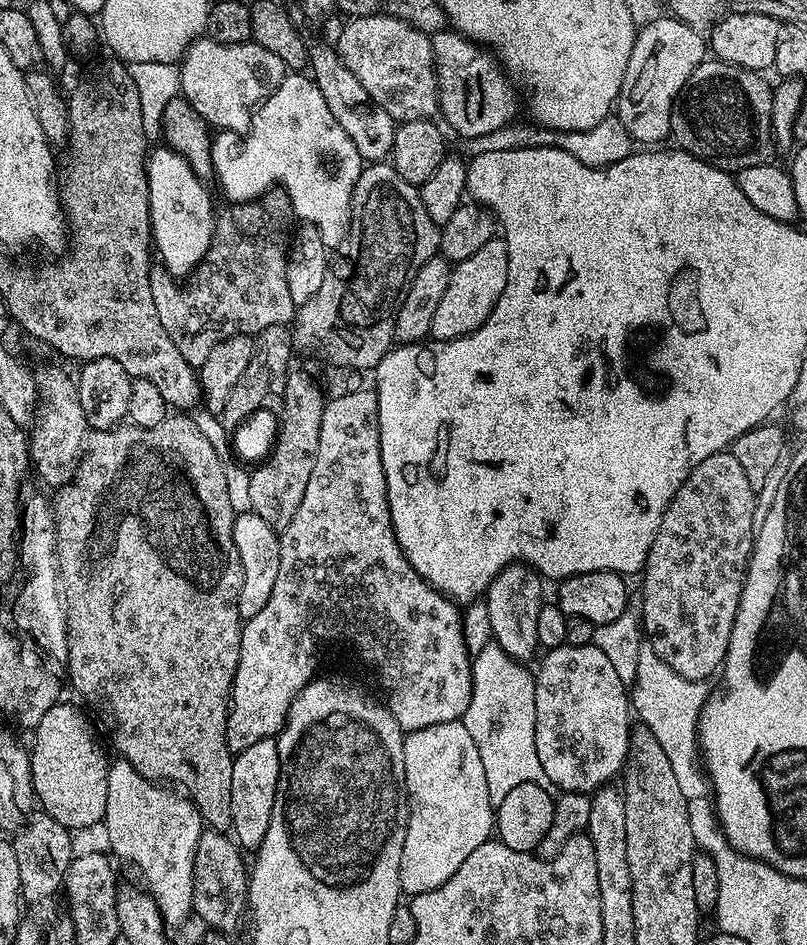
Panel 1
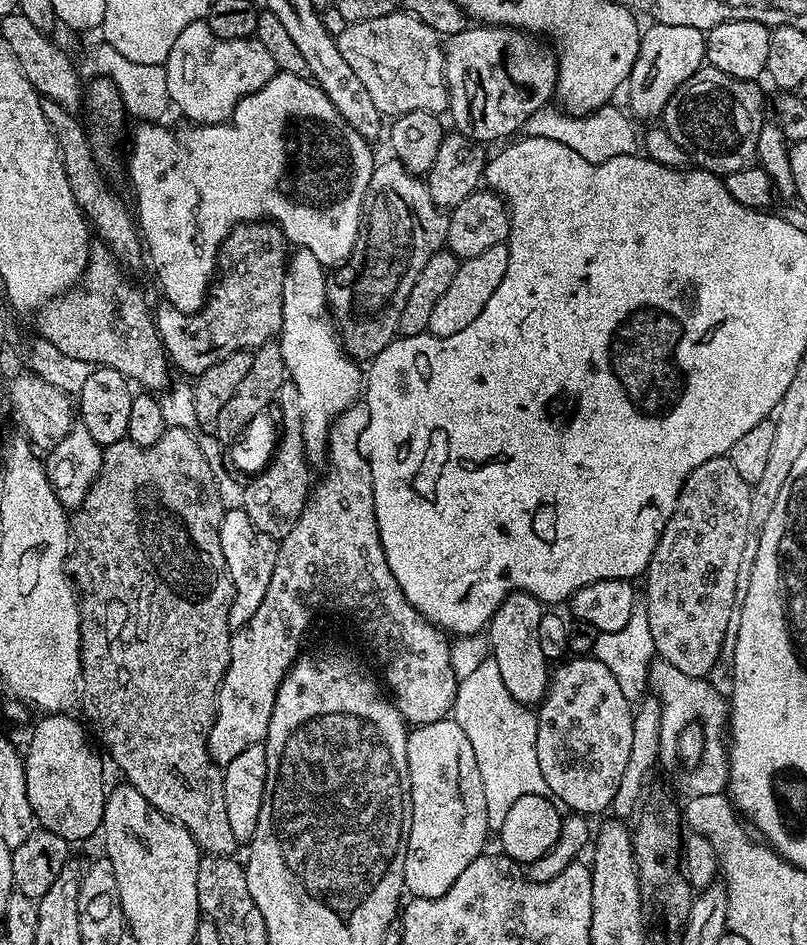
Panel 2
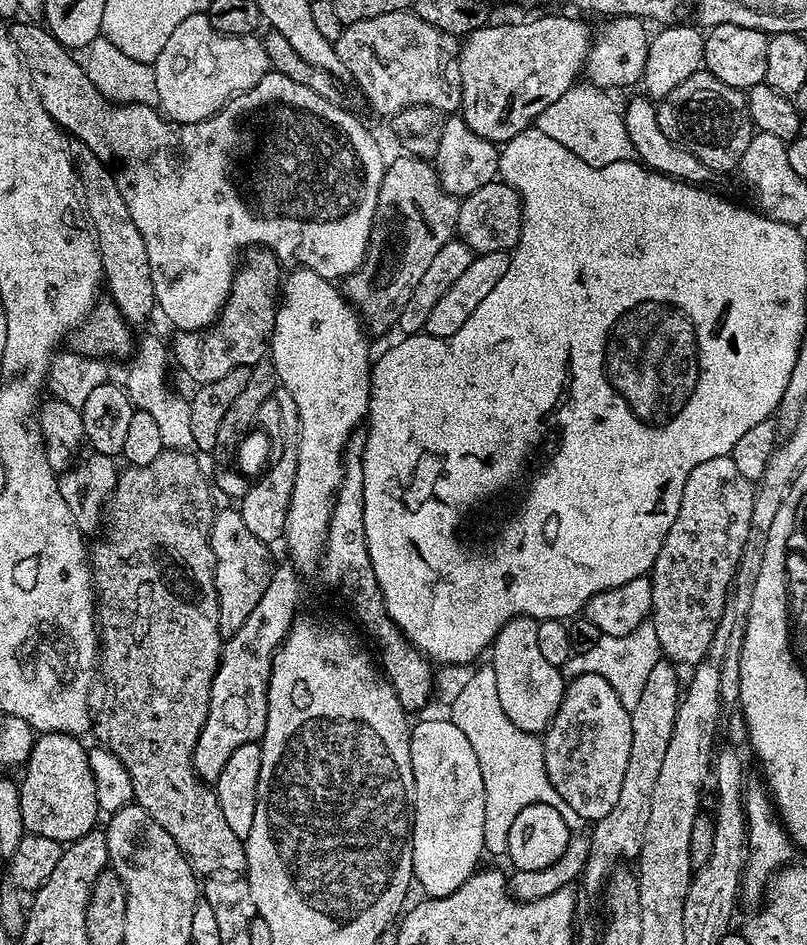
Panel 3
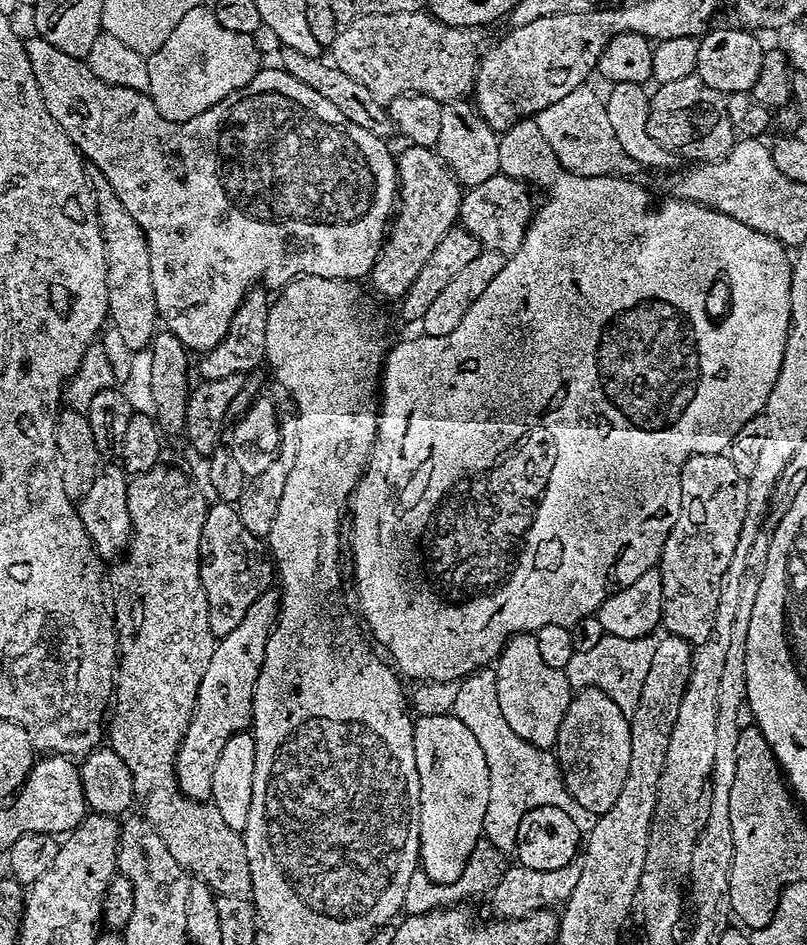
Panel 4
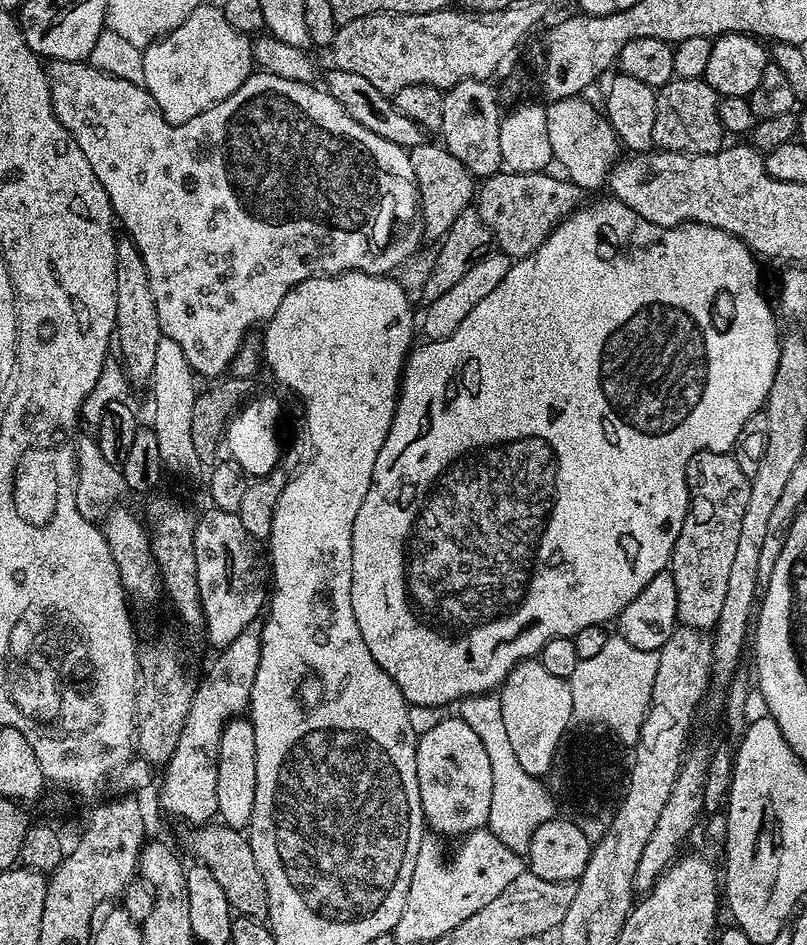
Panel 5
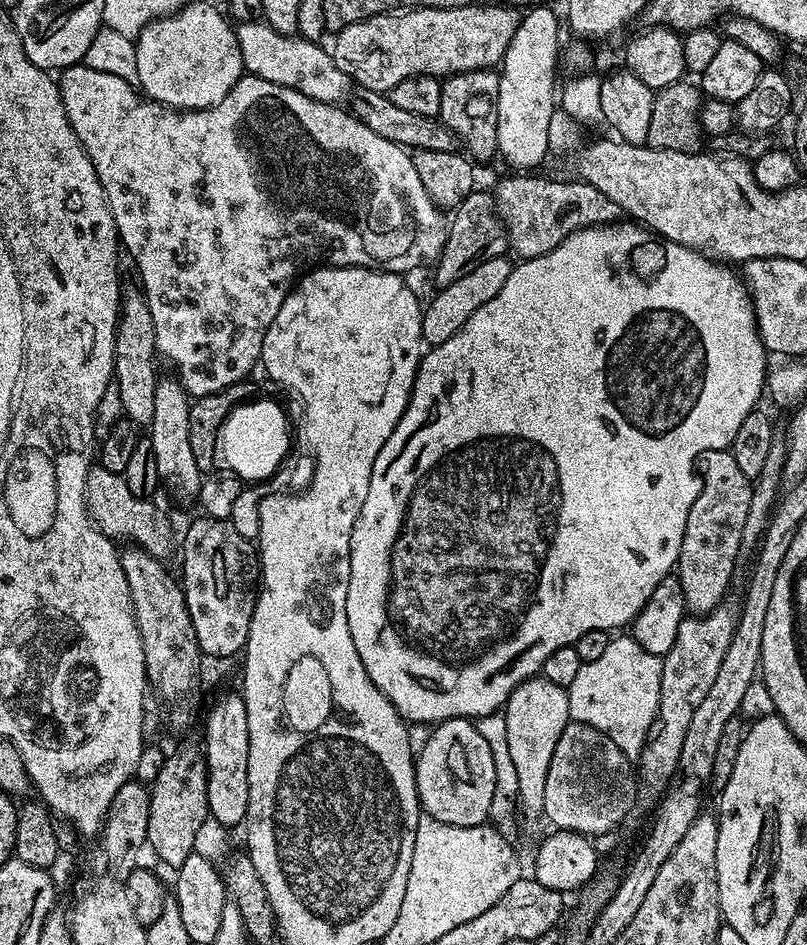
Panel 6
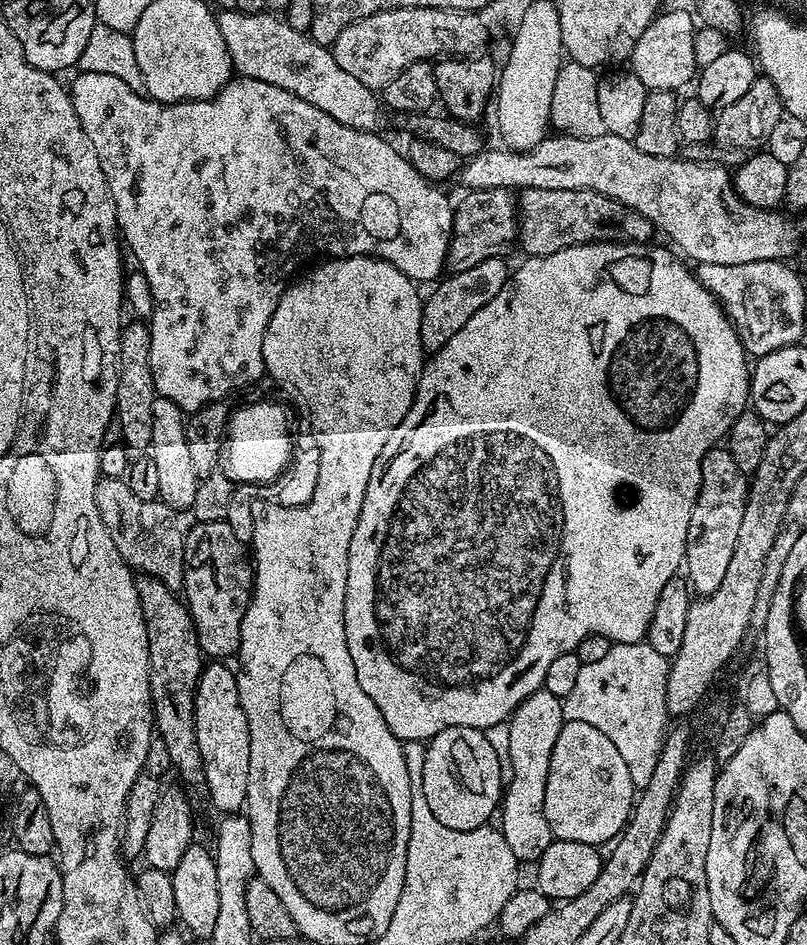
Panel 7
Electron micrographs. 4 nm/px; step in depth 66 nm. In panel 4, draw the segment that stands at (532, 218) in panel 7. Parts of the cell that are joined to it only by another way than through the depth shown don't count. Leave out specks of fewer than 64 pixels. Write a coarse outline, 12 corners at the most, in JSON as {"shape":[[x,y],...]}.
{"shape":[[506,175],[467,189],[459,223],[481,249],[513,256],[534,215]]}

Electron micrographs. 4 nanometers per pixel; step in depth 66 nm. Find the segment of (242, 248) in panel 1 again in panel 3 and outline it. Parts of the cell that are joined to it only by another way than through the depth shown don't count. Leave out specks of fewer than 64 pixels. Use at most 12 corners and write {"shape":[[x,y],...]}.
{"shape":[[249,251],[220,319],[177,331],[170,351],[199,386],[261,363],[281,292],[280,261]]}

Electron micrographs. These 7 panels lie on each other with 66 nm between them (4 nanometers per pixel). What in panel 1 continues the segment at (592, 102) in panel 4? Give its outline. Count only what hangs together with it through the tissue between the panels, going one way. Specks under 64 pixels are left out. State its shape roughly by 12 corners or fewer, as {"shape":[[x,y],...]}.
{"shape":[[619,117],[586,131],[504,124],[468,142],[469,155],[556,147],[602,168],[630,156]]}

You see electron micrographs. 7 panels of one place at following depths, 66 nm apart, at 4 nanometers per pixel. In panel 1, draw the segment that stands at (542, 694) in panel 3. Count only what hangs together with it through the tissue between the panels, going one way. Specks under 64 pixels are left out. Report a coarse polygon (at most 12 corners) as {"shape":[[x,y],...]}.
{"shape":[[519,562],[486,593],[491,639],[511,660],[537,655],[541,577]]}

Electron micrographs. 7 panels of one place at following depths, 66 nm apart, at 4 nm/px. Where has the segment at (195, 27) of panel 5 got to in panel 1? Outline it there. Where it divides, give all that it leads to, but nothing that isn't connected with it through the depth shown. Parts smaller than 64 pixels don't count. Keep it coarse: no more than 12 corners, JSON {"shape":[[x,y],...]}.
{"shape":[[255,42],[192,43],[182,99],[241,134],[278,90],[282,58]]}

